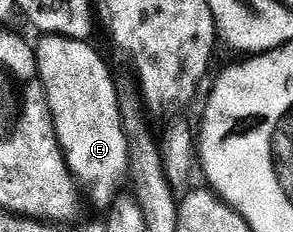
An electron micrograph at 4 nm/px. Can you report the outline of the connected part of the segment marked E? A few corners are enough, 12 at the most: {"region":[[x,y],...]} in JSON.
{"region":[[39,37],[56,137],[101,210],[125,185],[117,81],[87,40]]}

